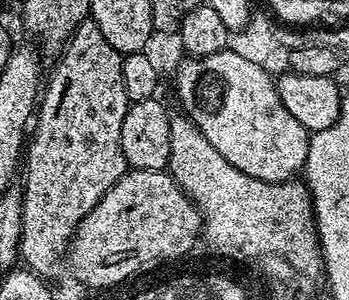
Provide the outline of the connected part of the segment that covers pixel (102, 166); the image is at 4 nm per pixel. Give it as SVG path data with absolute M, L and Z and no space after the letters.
M85 20L82 24L78 24L78 28L72 34L72 39L59 55L58 61L60 63L53 68L52 75L49 78L47 75L46 85L43 87L42 97L38 102L38 113L34 118L34 129L27 139L26 153L22 158L22 176L24 172L22 189L24 191L24 199L22 200L20 258L27 269L41 276L49 276L48 274L54 273L59 268L60 261L62 263L65 261L72 241L72 232L76 229L76 225L90 213L94 208L94 204L98 204L102 200L102 196L106 196L108 189L129 169L127 160L122 156L122 144L120 143L122 140L122 120L126 120L126 112L130 105L126 96L126 84L122 84L122 55L112 47L110 40L106 40L106 36L102 36L102 28L98 28L96 22Z

